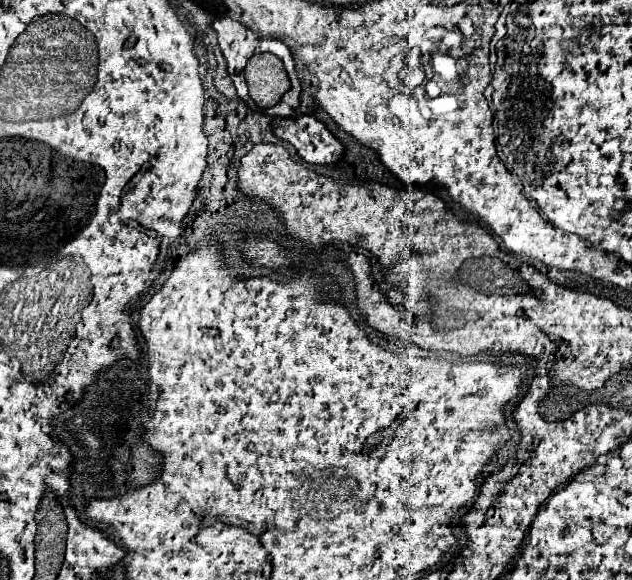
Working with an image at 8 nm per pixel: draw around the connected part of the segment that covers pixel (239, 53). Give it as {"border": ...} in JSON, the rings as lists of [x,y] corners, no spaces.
{"border":[[[229,16],[215,18],[211,26],[219,36],[219,48],[225,56],[227,72],[229,72],[235,88],[237,88],[237,96],[251,106],[251,98],[247,94],[247,84],[245,84],[245,78],[241,72],[243,72],[247,60],[255,52],[261,52],[261,48],[259,48],[261,40],[259,40],[259,36],[247,38],[251,34],[251,30],[245,28],[241,22],[229,18]]]}

